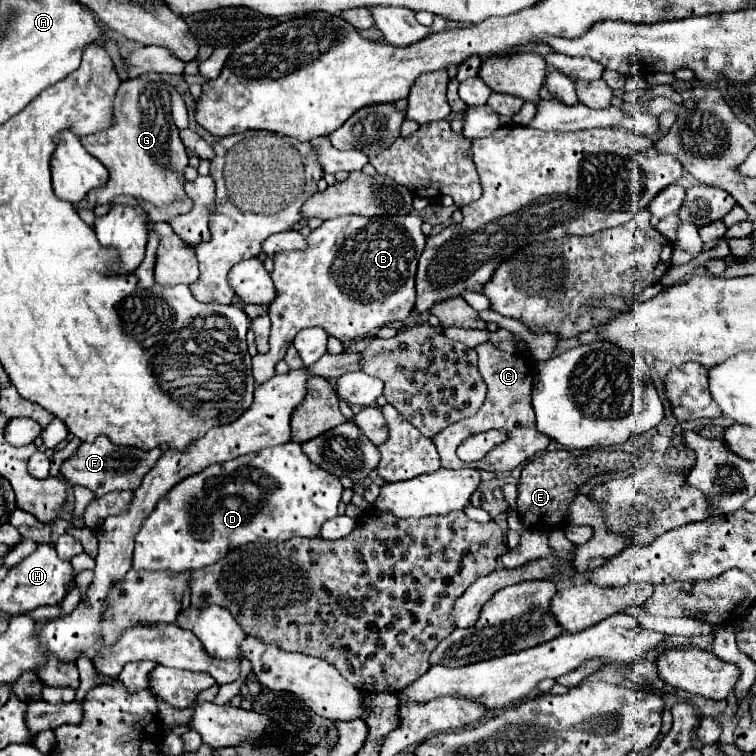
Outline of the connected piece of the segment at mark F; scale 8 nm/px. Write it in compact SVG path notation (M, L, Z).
M98 436L94 442L82 442L78 450L68 460L64 460L60 474L68 484L84 486L92 490L96 496L104 496L114 490L136 490L140 486L140 480L156 464L164 450L166 448L160 446L150 452L144 452L130 446L116 446L106 436Z

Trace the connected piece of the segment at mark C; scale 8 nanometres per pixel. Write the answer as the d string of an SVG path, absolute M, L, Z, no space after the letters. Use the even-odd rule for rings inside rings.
M488 342L478 344L474 350L478 354L478 370L480 370L480 374L488 386L486 400L474 416L464 418L456 424L450 424L442 432L438 432L432 440L438 448L442 468L476 468L476 470L490 470L490 472L514 470L516 466L524 464L526 460L532 460L536 454L546 452L546 448L550 444L550 438L536 430L536 418L534 418L534 410L532 410L532 400L530 400L532 380L534 380L532 368L518 354L500 352L498 348L492 348L492 344L488 344ZM492 428L508 430L508 440L504 444L498 444L496 448L492 448L478 462L468 464L456 456L456 448L460 446L462 440L466 440L468 436L492 430Z

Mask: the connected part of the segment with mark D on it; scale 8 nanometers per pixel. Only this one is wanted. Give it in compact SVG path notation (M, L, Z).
M288 442L272 448L264 448L254 454L238 456L232 462L212 464L204 472L190 476L176 484L156 510L144 520L134 548L134 570L166 570L178 574L184 570L196 570L222 560L230 550L248 542L284 542L292 536L318 536L326 520L338 514L338 502L342 496L342 484L336 476L312 464L302 452L298 442Z

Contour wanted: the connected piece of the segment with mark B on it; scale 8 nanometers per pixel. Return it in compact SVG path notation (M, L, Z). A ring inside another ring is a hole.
M416 214L374 218L340 216L324 220L322 226L312 230L306 238L308 248L304 252L276 252L274 270L270 272L276 286L276 298L268 310L272 320L270 352L252 358L256 384L268 382L276 374L276 362L284 358L284 350L302 328L320 326L330 336L352 342L374 334L394 320L408 318L416 300L416 264L426 244L420 226L422 218ZM344 264L350 264L350 270L344 278L338 278L338 268Z

